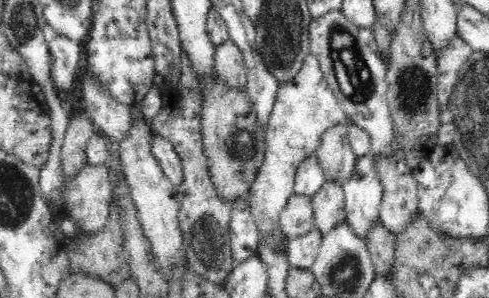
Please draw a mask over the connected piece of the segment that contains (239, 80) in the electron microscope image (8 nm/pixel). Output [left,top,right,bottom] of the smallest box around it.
[215,38,246,88]

